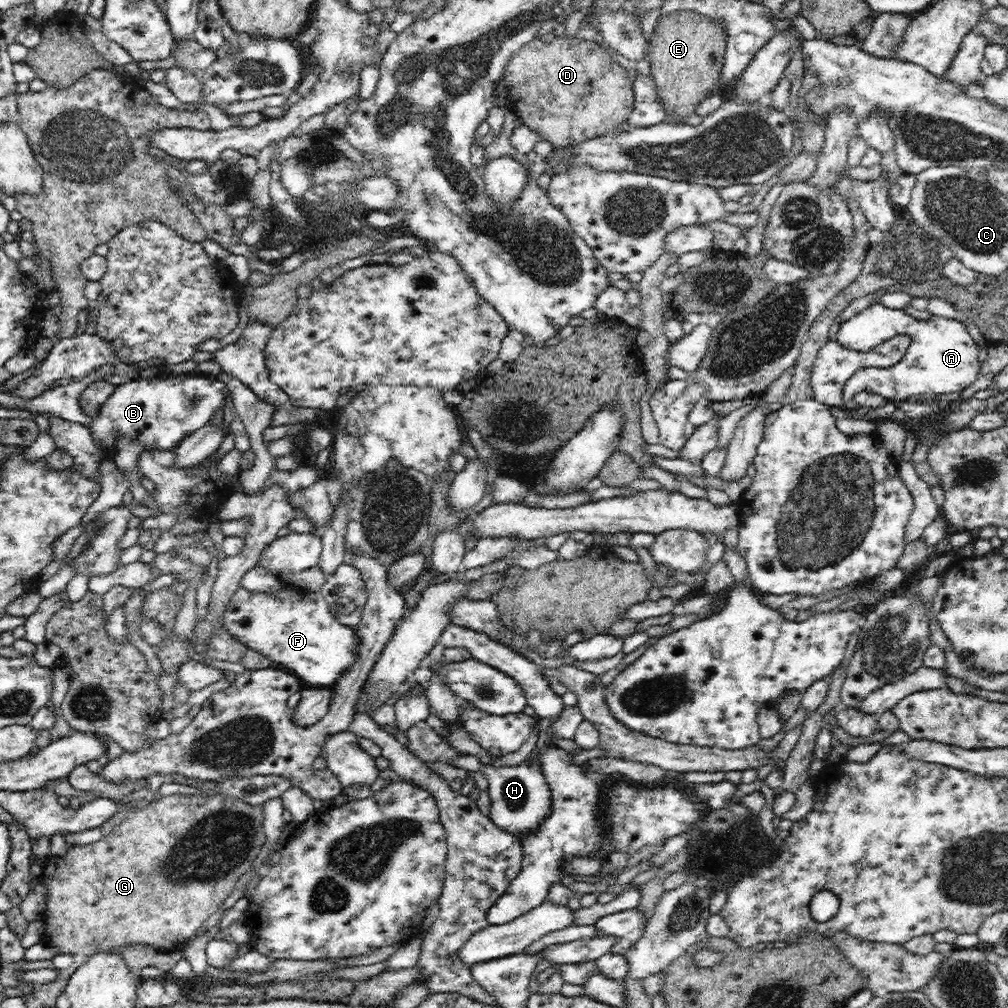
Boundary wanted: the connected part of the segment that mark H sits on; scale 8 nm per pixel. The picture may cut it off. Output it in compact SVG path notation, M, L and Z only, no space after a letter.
M542 747L538 752L534 752L534 759L527 758L517 766L494 766L484 765L478 757L472 754L464 754L454 760L453 766L464 770L480 771L484 773L489 783L489 796L491 798L489 817L500 830L513 834L520 840L524 840L524 834L532 834L534 830L540 828L540 824L552 814L552 791L540 765Z

